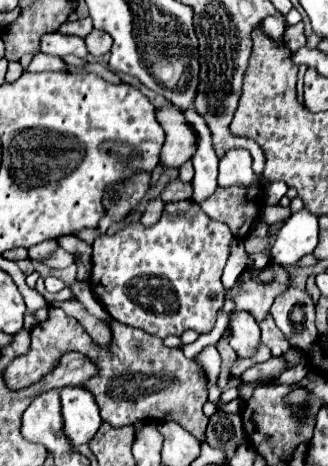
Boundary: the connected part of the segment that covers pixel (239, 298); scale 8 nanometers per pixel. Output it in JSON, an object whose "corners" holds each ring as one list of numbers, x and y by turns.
{"corners":[[274,266,276,280,272,280,272,284,256,284,256,274,258,272,260,270,248,268,242,274,244,282,236,284,230,290,230,298,236,302,236,310,250,312,256,318,256,322,260,322,268,314,274,296,284,292,284,288,288,288,288,284,290,284,286,272,280,266]]}

